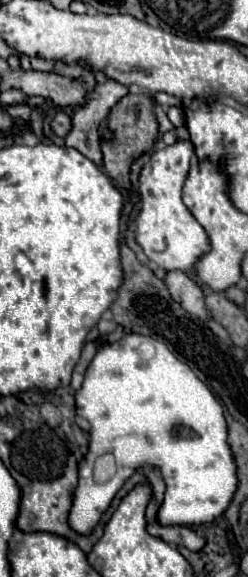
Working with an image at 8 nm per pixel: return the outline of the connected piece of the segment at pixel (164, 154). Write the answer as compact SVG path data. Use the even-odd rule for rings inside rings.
M179 140L171 146L155 150L151 160L141 168L139 174L139 214L137 214L137 244L143 248L147 258L163 270L193 270L199 256L209 250L209 238L199 222L191 216L181 200L181 188L189 172L193 156L193 144Z

